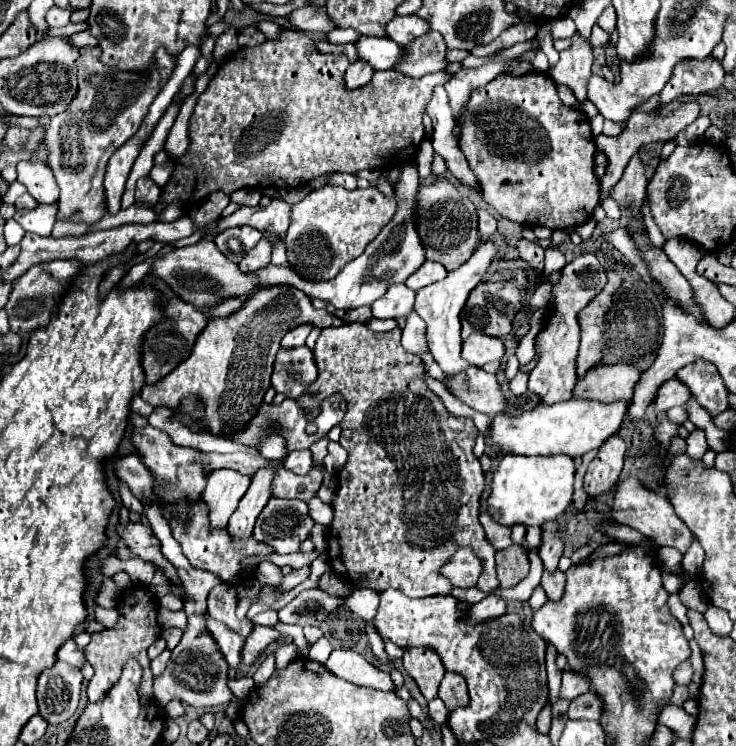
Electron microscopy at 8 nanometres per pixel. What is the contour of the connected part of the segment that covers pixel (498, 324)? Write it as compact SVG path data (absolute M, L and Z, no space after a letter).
M518 269L514 279L510 281L496 281L496 283L480 283L472 289L466 307L462 311L462 339L472 333L484 333L492 337L506 337L512 333L512 323L520 311L526 309L526 271Z

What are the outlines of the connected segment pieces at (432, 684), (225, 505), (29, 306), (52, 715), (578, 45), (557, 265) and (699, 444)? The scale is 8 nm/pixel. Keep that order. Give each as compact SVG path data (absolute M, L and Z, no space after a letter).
M406 649L404 651L404 669L414 677L418 683L422 695L430 701L438 695L440 681L444 677L442 661L438 661L436 653L430 653L430 649Z
M216 469L208 477L208 485L202 493L202 499L210 505L210 523L222 527L228 523L238 501L250 487L250 475L244 475L236 469Z
M68 259L68 261L52 261L52 263L42 263L42 265L34 265L30 267L24 275L20 275L14 283L12 283L12 291L8 297L8 303L4 307L4 311L8 313L8 321L10 321L10 331L14 333L30 333L36 327L46 325L46 321L50 319L50 313L56 309L56 299L62 293L62 287L78 273L80 269L80 261Z
M56 661L50 669L42 671L38 677L38 707L40 715L50 725L60 725L68 721L78 709L82 673L64 661Z
M578 31L572 37L572 45L568 49L564 49L560 53L560 61L548 69L548 73L552 75L554 81L568 85L580 107L588 101L586 97L586 81L590 77L590 69L594 63L594 55L592 55L592 45L588 43L586 37L582 37Z
M548 247L546 249L546 257L544 257L544 271L542 271L542 275L550 275L552 271L562 269L564 265L566 265L566 261L564 261L562 251L558 247Z
M698 428L692 431L685 441L686 452L692 459L701 459L709 449L704 431Z

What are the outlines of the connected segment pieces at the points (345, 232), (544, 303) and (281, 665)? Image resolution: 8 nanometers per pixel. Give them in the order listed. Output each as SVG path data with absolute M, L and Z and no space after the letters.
M326 185L308 193L292 207L290 229L284 237L288 265L308 281L330 281L346 263L360 257L366 245L392 219L394 199L386 199L376 187L348 191L338 185Z
M544 279L544 281L538 285L534 297L530 299L530 309L532 309L532 311L536 311L536 309L546 309L546 307L548 307L548 301L550 301L550 291L552 291L552 283L550 283L548 279Z
M282 645L282 647L278 649L278 653L276 653L276 671L286 669L286 667L292 663L294 657L296 657L294 645Z

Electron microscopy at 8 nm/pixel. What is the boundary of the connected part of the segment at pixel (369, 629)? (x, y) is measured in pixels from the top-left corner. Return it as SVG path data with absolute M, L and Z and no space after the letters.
M365 622L365 632L373 653L382 662L388 663L390 659L385 652L383 641L376 628L372 624Z

